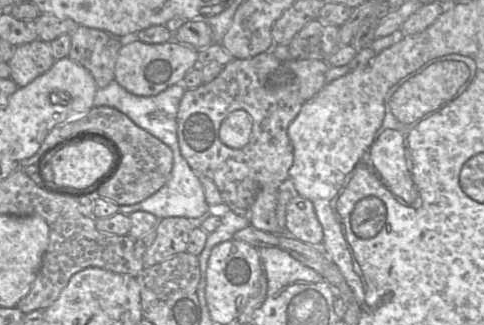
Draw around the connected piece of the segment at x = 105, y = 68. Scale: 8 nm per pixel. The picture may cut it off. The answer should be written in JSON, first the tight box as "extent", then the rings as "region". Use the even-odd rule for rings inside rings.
{"extent":[68,26,120,88],"region":[[[78,26],[71,34],[68,58],[87,69],[98,88],[115,80],[115,64],[120,48],[120,37],[103,30]]]}

